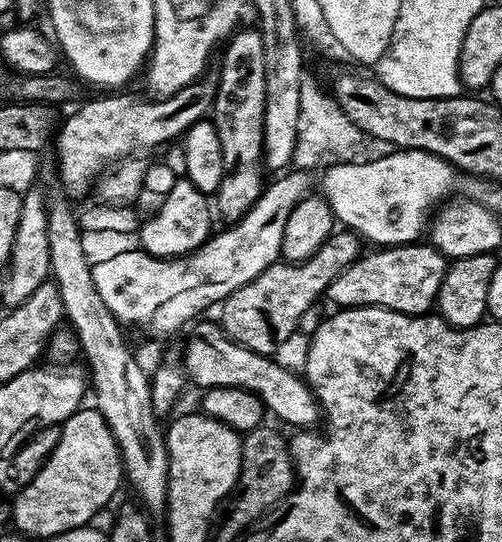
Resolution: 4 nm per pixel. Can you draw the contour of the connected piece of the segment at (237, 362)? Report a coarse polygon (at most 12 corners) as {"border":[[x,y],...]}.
{"border":[[194,325],[185,372],[200,389],[243,388],[307,430],[321,409],[302,375]]}

